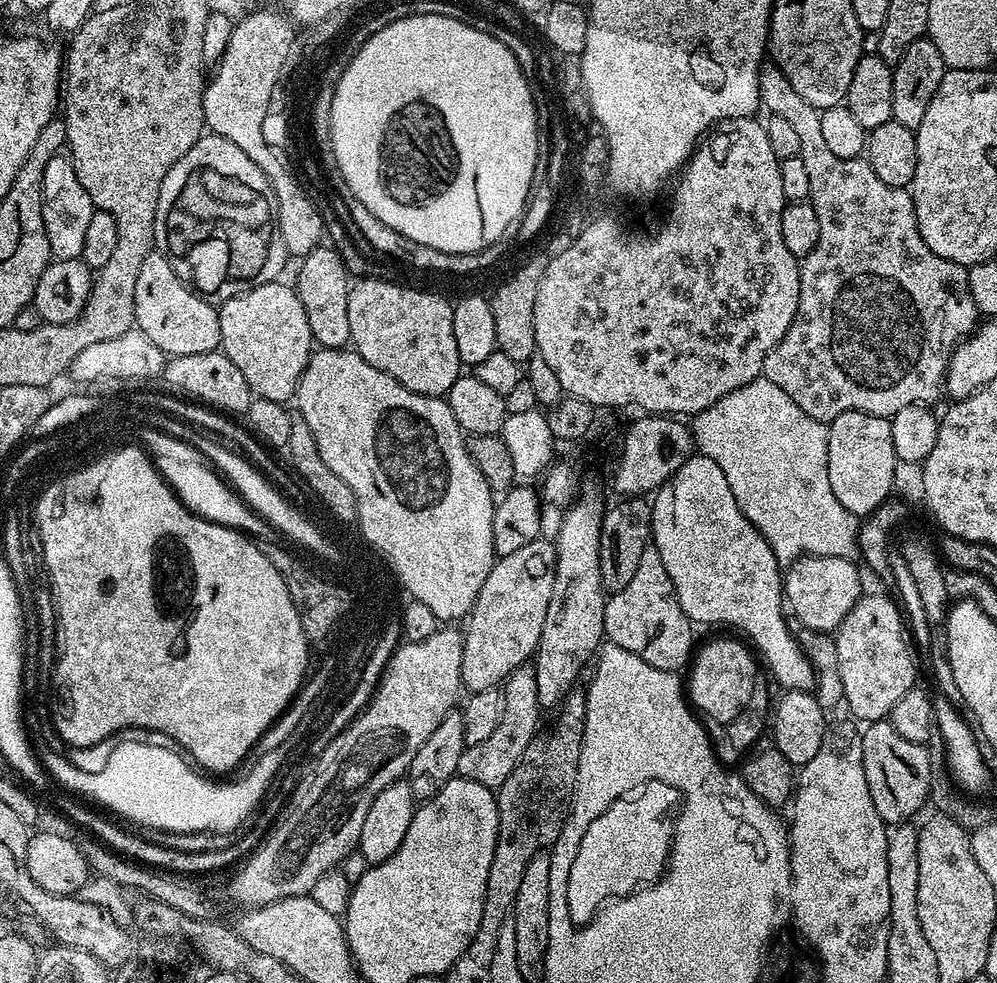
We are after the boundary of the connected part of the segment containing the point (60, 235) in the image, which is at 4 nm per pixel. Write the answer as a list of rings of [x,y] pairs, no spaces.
[[[61,154],[50,158],[50,162],[46,162],[46,174],[42,178],[42,222],[46,226],[46,238],[55,259],[80,259],[93,211],[90,194],[86,194],[82,182],[78,182],[78,174],[74,174],[71,156]]]

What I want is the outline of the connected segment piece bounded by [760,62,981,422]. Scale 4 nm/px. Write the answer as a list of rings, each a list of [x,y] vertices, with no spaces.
[[[771,62],[765,63],[760,70],[760,102],[763,111],[766,110],[765,113],[768,116],[783,118],[786,122],[790,122],[790,126],[794,126],[794,130],[798,133],[799,156],[802,158],[810,177],[808,200],[814,206],[814,214],[818,214],[818,242],[814,246],[814,250],[810,250],[810,254],[806,254],[800,260],[798,310],[794,314],[794,322],[790,322],[790,330],[786,330],[782,342],[778,342],[778,346],[774,346],[774,350],[770,350],[770,354],[766,354],[762,373],[763,379],[774,382],[774,386],[786,390],[786,394],[790,394],[790,398],[794,398],[794,402],[798,402],[798,406],[802,406],[802,410],[806,410],[806,414],[810,414],[810,418],[825,422],[830,422],[834,418],[838,418],[838,414],[846,414],[847,412],[865,412],[866,414],[890,418],[894,414],[898,414],[898,410],[906,410],[906,406],[935,405],[935,400],[940,395],[943,397],[946,392],[944,375],[948,373],[948,363],[952,357],[952,352],[965,336],[971,336],[976,331],[978,321],[981,319],[980,312],[974,306],[974,298],[970,298],[968,268],[958,262],[950,262],[946,258],[934,254],[934,250],[930,250],[930,246],[926,246],[926,242],[922,242],[912,194],[908,188],[886,186],[886,182],[882,182],[882,178],[878,178],[878,174],[874,174],[867,159],[859,156],[849,160],[838,158],[838,154],[834,154],[826,147],[826,142],[822,139],[821,109],[810,106],[810,102],[806,102],[806,98],[794,94],[794,86],[790,86],[790,82],[786,82],[786,74],[782,74],[782,70],[778,70],[778,66]]]

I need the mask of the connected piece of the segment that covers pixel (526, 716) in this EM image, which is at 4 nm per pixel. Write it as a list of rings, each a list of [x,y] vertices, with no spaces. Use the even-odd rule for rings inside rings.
[[[525,666],[514,670],[502,685],[504,693],[504,713],[498,722],[494,734],[486,738],[486,742],[478,742],[478,746],[467,746],[462,758],[458,758],[456,776],[466,778],[470,782],[478,782],[482,786],[497,790],[502,786],[510,772],[518,766],[526,753],[530,742],[538,736],[536,727],[540,724],[542,709],[538,702],[538,682],[535,667]]]

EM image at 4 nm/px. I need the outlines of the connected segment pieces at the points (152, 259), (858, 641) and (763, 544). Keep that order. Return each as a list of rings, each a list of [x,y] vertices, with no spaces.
[[[159,250],[151,252],[146,262],[142,262],[142,270],[138,270],[138,283],[134,285],[134,314],[136,315],[135,327],[140,328],[141,332],[146,334],[160,351],[164,352],[165,357],[206,354],[220,348],[219,311],[204,297],[180,281],[164,253]]]
[[[880,592],[861,595],[854,602],[850,614],[842,618],[834,637],[846,708],[848,706],[857,721],[871,722],[891,717],[898,698],[918,684],[916,656],[912,653],[914,644],[906,635],[906,620],[901,605]]]
[[[699,454],[689,456],[682,466],[678,466],[675,474],[656,489],[651,505],[651,543],[658,554],[662,554],[662,566],[666,566],[666,574],[670,574],[670,582],[674,582],[678,602],[693,625],[729,624],[732,628],[741,628],[756,643],[755,651],[762,660],[764,655],[772,671],[771,679],[776,679],[781,689],[809,691],[817,683],[817,671],[800,647],[793,629],[788,629],[782,565],[774,558],[774,550],[770,550],[766,538],[762,538],[746,514],[738,510],[738,502],[734,502],[734,494],[718,462]]]

